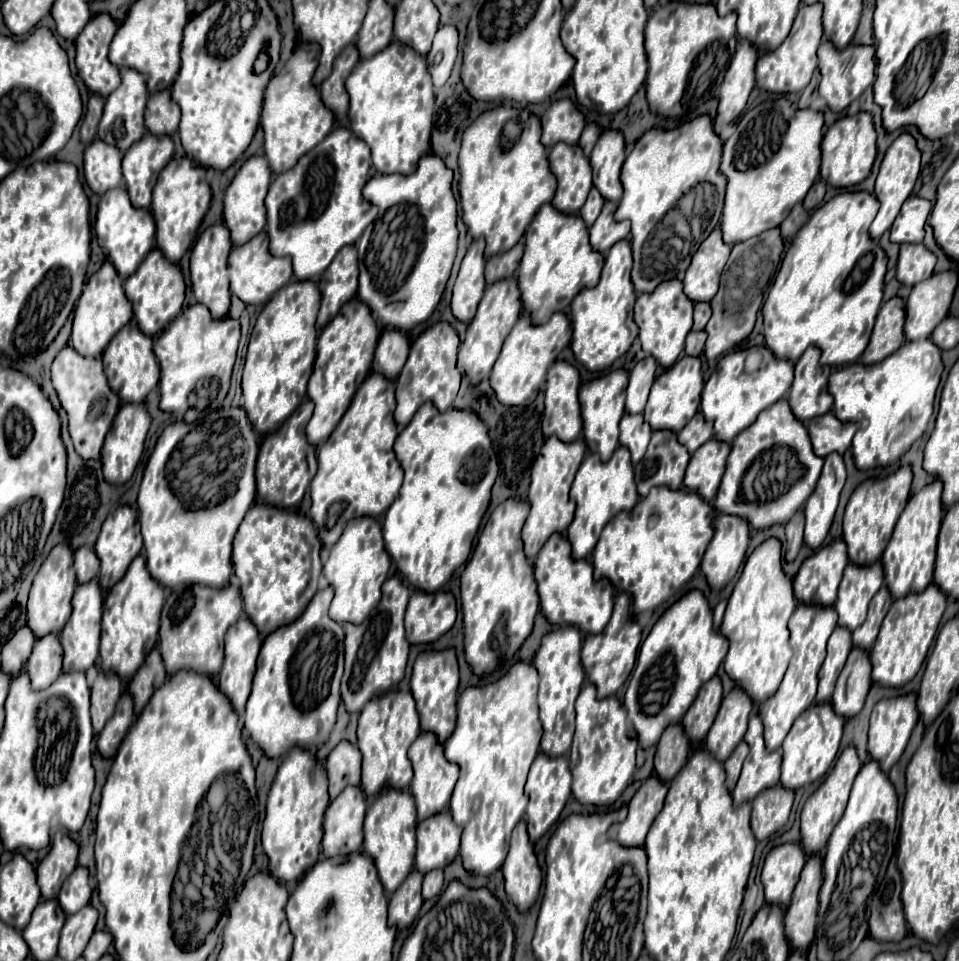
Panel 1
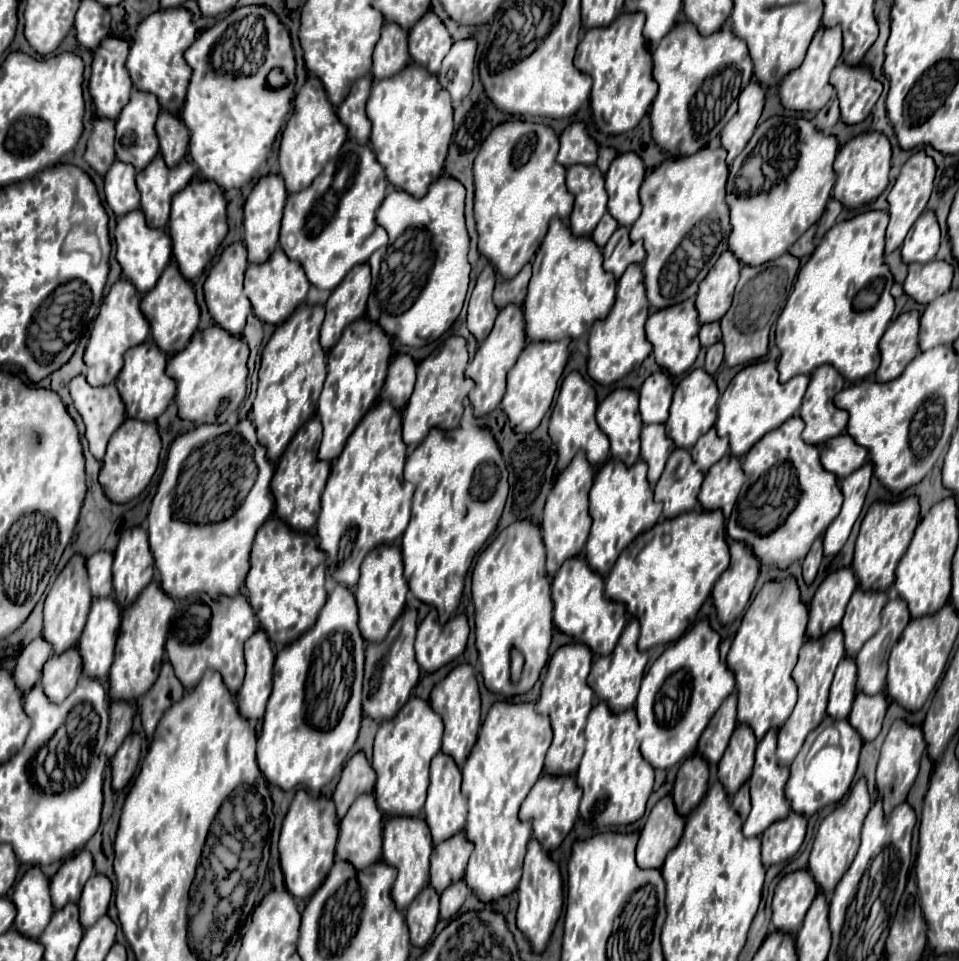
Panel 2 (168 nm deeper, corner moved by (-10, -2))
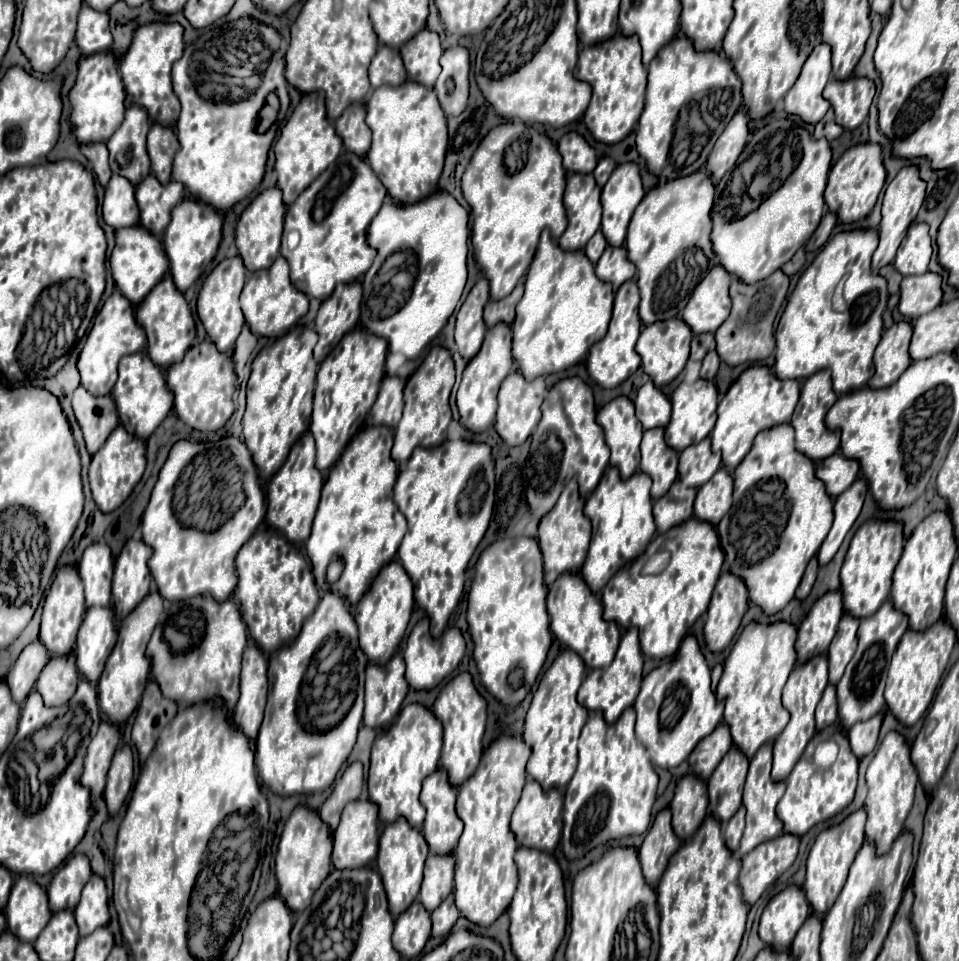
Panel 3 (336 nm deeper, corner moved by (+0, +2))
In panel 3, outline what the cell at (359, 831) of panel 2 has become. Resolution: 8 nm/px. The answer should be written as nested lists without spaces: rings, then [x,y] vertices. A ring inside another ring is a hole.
[[[370,800],[350,802],[342,812],[340,826],[334,830],[334,852],[332,852],[334,868],[338,868],[338,870],[362,868],[362,866],[368,866],[370,862],[374,862],[376,854],[378,854],[378,838],[380,838],[380,832],[378,832],[376,804],[372,804]]]

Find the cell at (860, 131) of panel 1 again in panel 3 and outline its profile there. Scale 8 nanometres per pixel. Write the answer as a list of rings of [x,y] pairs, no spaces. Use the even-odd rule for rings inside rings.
[[[858,144],[846,150],[844,156],[832,166],[824,198],[826,198],[830,212],[838,216],[840,224],[852,224],[852,222],[866,218],[872,212],[884,188],[884,182],[886,182],[886,170],[882,164],[880,146],[878,144]]]

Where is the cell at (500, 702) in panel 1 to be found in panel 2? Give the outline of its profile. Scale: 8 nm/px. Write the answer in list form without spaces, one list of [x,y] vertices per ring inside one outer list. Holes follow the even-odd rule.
[[[496,702],[490,706],[472,752],[462,764],[462,786],[468,792],[466,836],[474,844],[464,878],[482,902],[510,894],[520,882],[532,824],[530,820],[522,822],[518,810],[544,770],[544,756],[550,742],[552,730],[548,716],[540,714],[532,702]]]

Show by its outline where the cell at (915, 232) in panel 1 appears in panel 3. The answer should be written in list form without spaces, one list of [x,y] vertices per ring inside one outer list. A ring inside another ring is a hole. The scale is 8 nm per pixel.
[[[912,224],[904,244],[900,246],[894,268],[902,276],[920,276],[928,272],[928,262],[932,256],[932,240],[928,236],[926,224]]]

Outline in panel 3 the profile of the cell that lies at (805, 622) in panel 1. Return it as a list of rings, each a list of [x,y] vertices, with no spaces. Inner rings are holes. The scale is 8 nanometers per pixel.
[[[818,656],[812,658],[810,662],[806,662],[804,666],[796,666],[784,686],[784,708],[790,712],[790,722],[786,726],[786,730],[776,738],[774,742],[774,766],[772,766],[772,778],[776,782],[782,782],[788,778],[788,774],[792,772],[792,768],[796,766],[796,760],[800,760],[804,748],[808,746],[810,738],[816,732],[816,720],[814,720],[814,712],[816,706],[822,698],[824,688],[828,686],[828,660],[826,656]]]

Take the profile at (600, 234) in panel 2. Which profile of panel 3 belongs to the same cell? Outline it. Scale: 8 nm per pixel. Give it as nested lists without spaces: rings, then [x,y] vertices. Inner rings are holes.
[[[596,232],[596,234],[594,234],[594,238],[588,242],[588,246],[586,246],[586,250],[584,250],[584,252],[586,252],[588,260],[590,260],[592,264],[596,264],[596,262],[600,260],[600,256],[602,256],[604,248],[606,248],[604,234],[602,234],[602,232]]]

